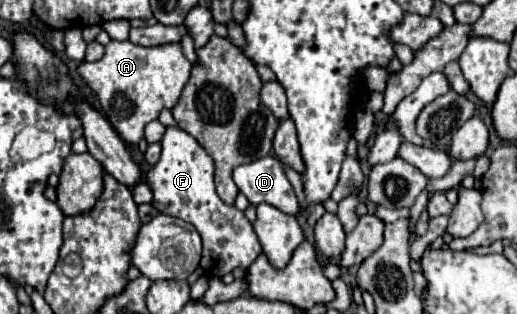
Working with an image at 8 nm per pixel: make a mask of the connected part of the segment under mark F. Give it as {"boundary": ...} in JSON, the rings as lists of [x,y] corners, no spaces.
{"boundary":[[[167,127],[161,139],[161,147],[163,151],[159,163],[153,165],[153,169],[147,173],[147,181],[155,197],[153,205],[159,209],[159,213],[175,215],[195,225],[195,229],[203,237],[201,267],[205,271],[209,267],[209,275],[217,273],[219,277],[223,277],[235,267],[245,271],[261,255],[263,249],[245,213],[233,205],[223,203],[215,193],[213,159],[197,143],[197,139],[193,139],[193,135],[179,127]]]}

